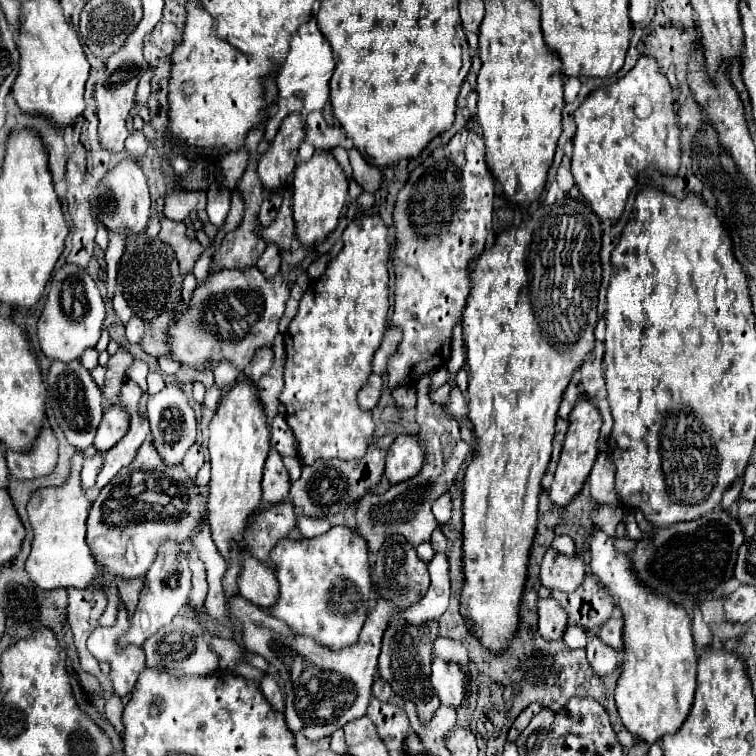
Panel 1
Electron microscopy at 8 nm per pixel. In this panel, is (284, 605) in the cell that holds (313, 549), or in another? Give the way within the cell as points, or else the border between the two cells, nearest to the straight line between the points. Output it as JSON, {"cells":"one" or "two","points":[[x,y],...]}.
{"cells":"one","points":[[290,611]]}

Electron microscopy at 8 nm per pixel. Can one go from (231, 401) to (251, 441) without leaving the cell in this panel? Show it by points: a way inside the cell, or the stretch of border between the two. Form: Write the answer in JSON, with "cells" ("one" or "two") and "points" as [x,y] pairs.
{"cells":"one","points":[[231,424],[243,437]]}

